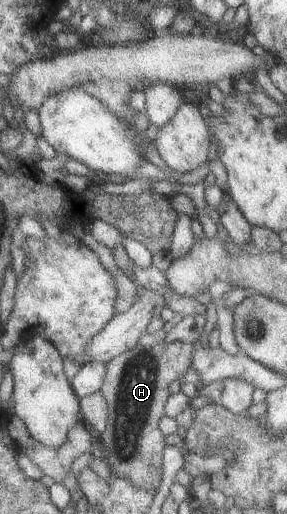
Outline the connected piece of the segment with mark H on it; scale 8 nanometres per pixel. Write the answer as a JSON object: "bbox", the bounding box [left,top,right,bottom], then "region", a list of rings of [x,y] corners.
{"bbox":[97,343,192,492],"region":[[[136,343],[130,350],[111,358],[105,366],[105,375],[98,392],[107,404],[107,423],[103,431],[97,434],[102,448],[102,460],[108,466],[111,477],[124,479],[134,488],[155,492],[161,481],[161,450],[164,448],[164,436],[158,428],[163,414],[166,398],[171,395],[168,384],[177,380],[188,370],[192,343],[157,343],[154,346],[141,346]]]}

